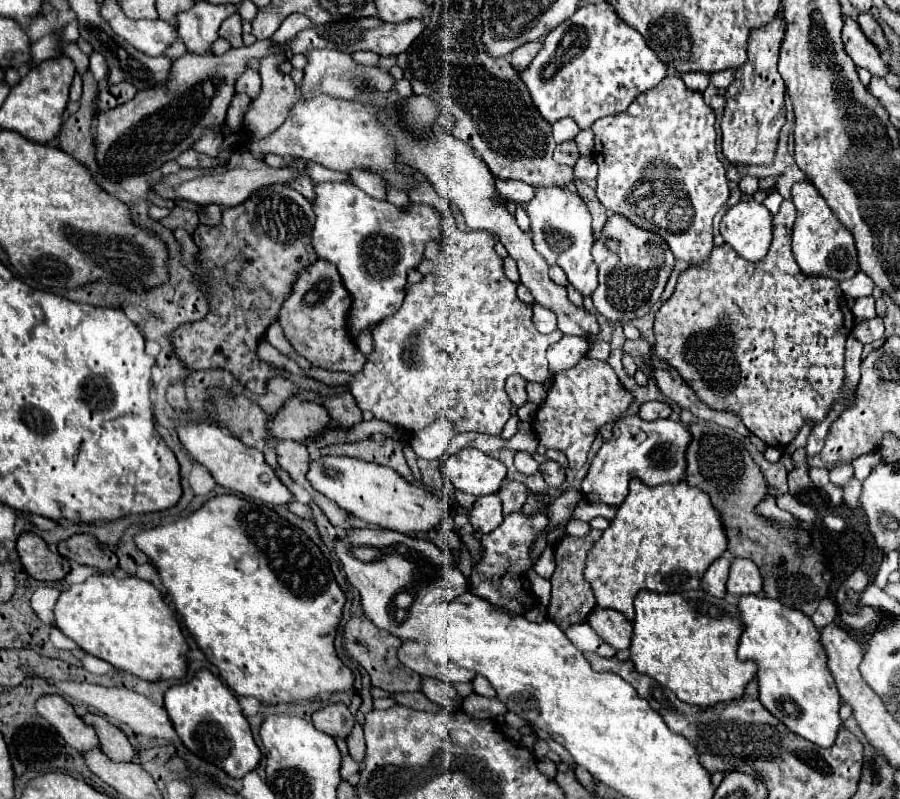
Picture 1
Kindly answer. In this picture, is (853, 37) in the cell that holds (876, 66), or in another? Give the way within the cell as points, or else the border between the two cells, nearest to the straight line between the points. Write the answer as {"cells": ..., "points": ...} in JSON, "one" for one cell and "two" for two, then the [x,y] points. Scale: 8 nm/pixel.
{"cells":"one","points":[[859,53]]}

